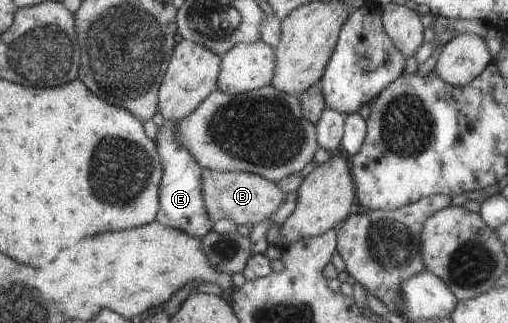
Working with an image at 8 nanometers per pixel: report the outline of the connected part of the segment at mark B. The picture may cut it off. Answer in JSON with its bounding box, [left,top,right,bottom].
[201,169,286,225]

